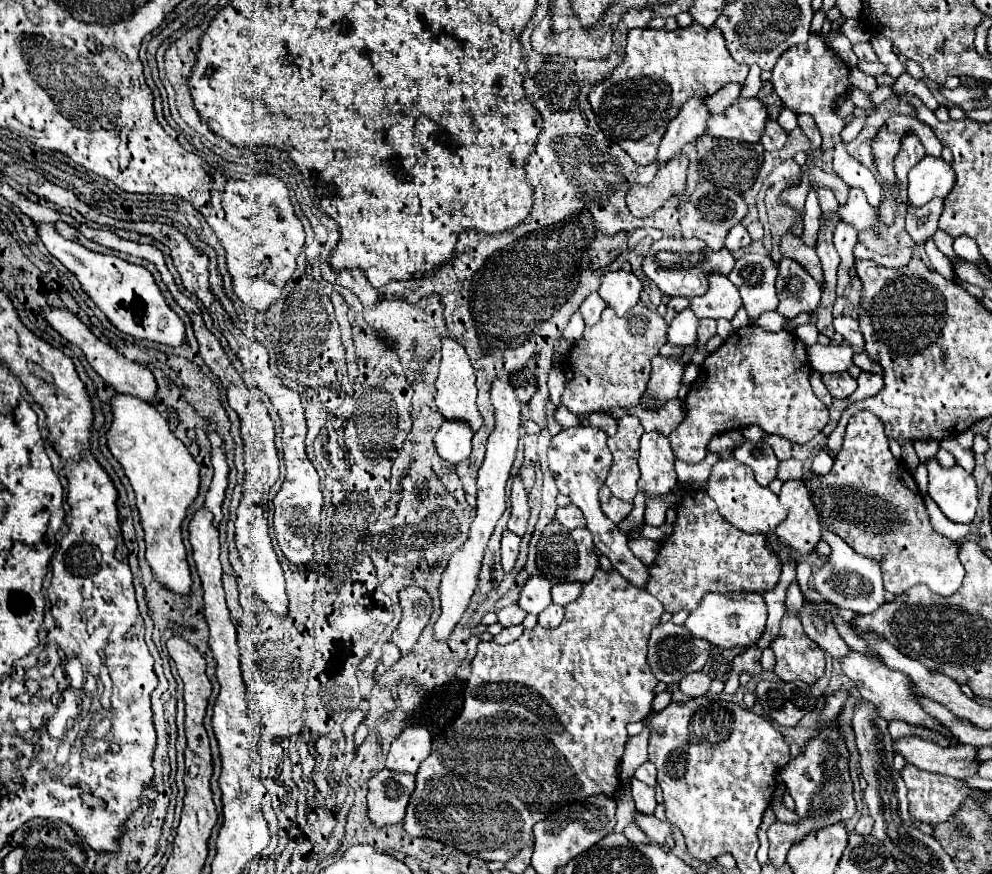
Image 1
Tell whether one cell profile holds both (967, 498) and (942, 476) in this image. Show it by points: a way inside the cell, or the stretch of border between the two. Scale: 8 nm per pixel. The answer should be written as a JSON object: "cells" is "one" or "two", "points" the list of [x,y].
{"cells":"one","points":[[955,478]]}

